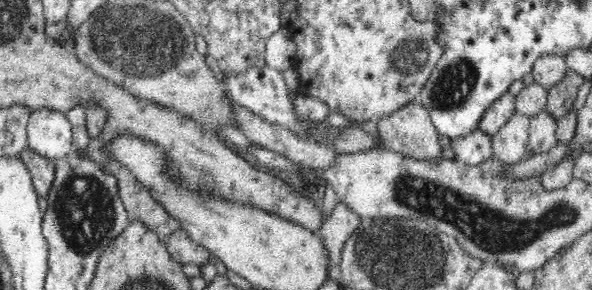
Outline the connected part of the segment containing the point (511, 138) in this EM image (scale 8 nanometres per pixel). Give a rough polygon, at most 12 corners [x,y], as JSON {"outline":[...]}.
{"outline":[[517,112],[491,136],[504,165],[523,160],[529,117]]}

